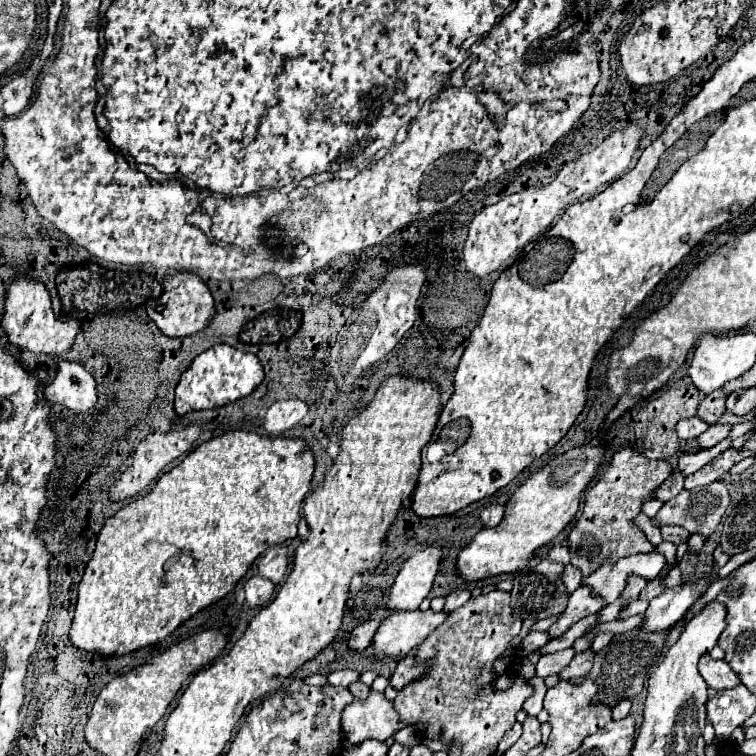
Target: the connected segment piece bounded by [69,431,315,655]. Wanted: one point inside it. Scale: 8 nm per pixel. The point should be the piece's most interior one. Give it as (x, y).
(162, 558)

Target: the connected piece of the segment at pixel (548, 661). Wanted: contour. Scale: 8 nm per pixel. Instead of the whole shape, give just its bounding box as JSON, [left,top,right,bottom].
[535,649,575,677]

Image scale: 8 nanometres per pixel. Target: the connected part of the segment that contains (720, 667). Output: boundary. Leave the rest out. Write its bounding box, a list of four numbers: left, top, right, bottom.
[699,655,741,691]

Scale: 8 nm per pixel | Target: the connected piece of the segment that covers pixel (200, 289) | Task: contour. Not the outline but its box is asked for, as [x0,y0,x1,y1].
[149,273,215,337]

